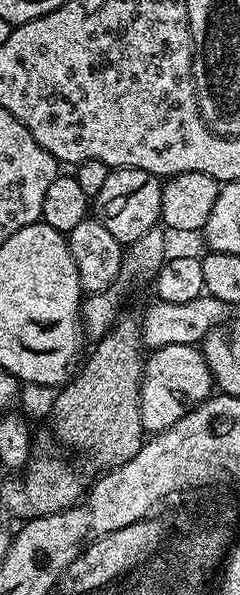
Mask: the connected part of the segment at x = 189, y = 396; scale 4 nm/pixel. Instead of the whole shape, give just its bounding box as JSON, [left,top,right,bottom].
[138,344,214,436]

